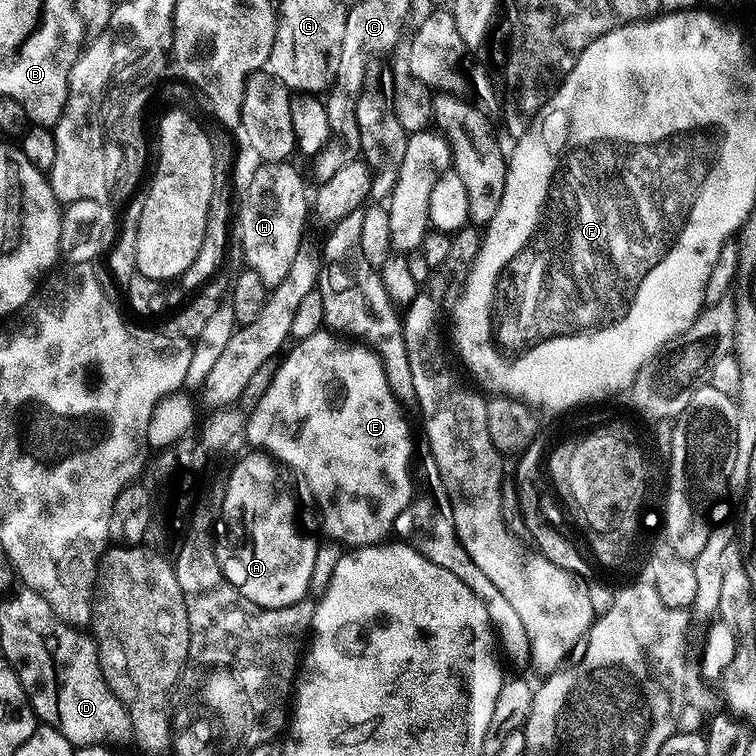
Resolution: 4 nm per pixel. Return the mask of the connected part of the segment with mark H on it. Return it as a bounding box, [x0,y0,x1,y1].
[240,162,310,288]

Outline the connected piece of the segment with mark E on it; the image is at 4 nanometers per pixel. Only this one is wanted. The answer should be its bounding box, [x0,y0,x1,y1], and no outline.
[243,330,414,548]

